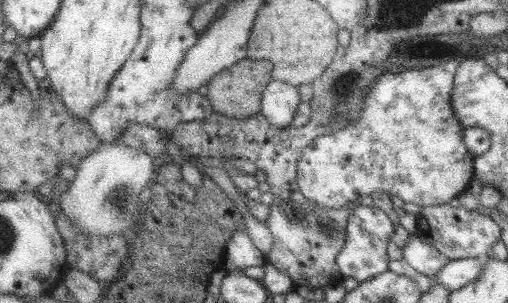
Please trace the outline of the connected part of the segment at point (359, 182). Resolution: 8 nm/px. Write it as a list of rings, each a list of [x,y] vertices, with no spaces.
[[[446,62],[440,66],[430,66],[423,68],[420,71],[402,71],[400,74],[386,73],[382,76],[377,76],[363,102],[361,115],[355,122],[351,122],[344,128],[339,128],[336,132],[329,132],[327,135],[316,136],[306,147],[302,149],[301,155],[298,157],[296,165],[296,185],[300,189],[302,197],[310,201],[314,206],[322,209],[338,209],[354,205],[360,198],[371,194],[372,192],[380,191],[387,193],[390,197],[397,196],[404,203],[416,204],[418,207],[442,205],[448,203],[452,198],[457,198],[460,194],[467,191],[471,179],[473,178],[473,154],[468,152],[463,139],[463,126],[458,122],[458,119],[453,115],[450,104],[450,93],[455,77],[456,67],[459,62]]]

